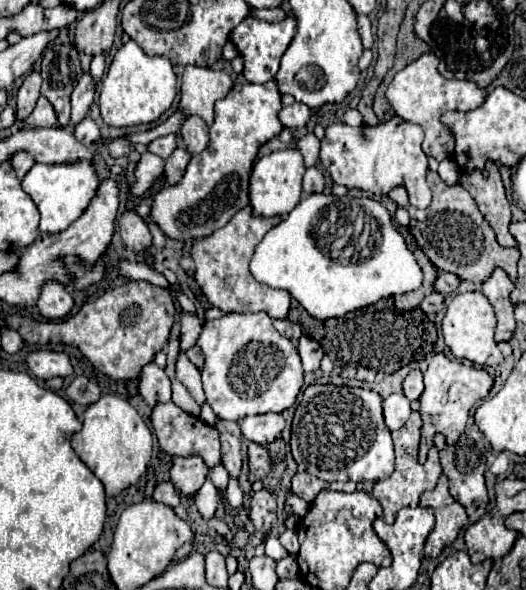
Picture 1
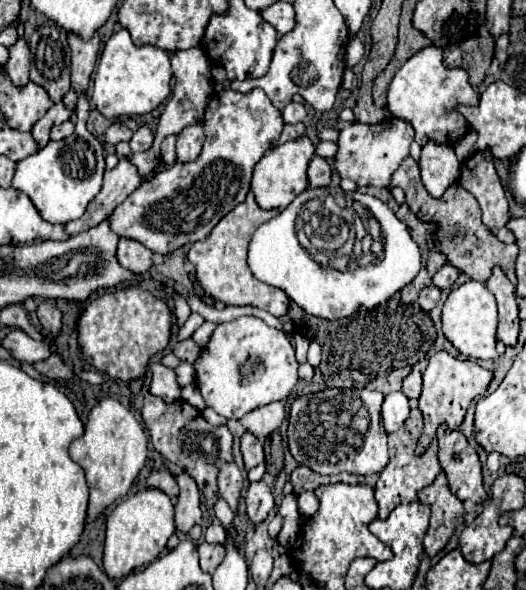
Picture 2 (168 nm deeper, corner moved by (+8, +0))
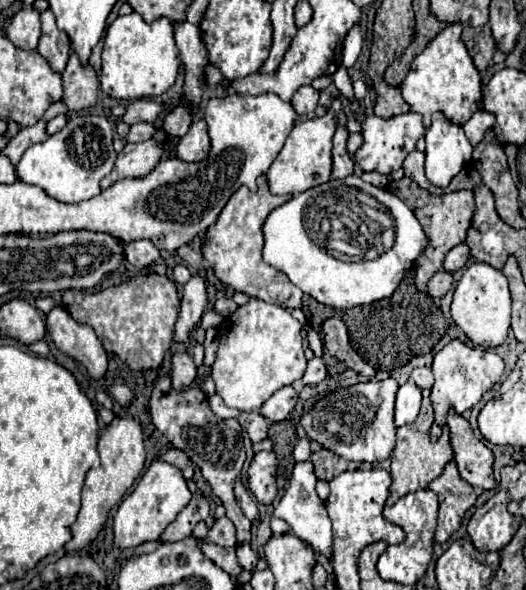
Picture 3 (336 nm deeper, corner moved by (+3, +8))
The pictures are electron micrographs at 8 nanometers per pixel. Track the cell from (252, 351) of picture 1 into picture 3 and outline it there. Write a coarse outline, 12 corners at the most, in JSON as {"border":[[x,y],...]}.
{"border":[[251,298],[219,328],[213,380],[257,410],[301,380],[301,322]]}

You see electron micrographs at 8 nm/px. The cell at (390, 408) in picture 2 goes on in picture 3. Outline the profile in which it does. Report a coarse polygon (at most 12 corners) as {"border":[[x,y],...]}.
{"border":[[409,380],[397,390],[395,426],[411,424],[421,390]]}

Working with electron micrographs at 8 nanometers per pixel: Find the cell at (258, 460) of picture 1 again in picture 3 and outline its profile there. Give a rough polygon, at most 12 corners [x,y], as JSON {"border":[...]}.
{"border":[[249,412],[245,430],[251,442],[267,438],[265,418],[259,412]]}

